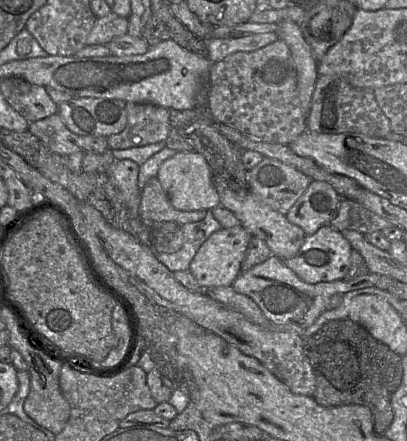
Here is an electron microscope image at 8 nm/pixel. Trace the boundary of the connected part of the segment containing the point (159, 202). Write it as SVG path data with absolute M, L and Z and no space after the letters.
M157 177L149 179L141 190L139 217L145 223L174 222L183 225L200 221L206 214L206 210L175 209Z

